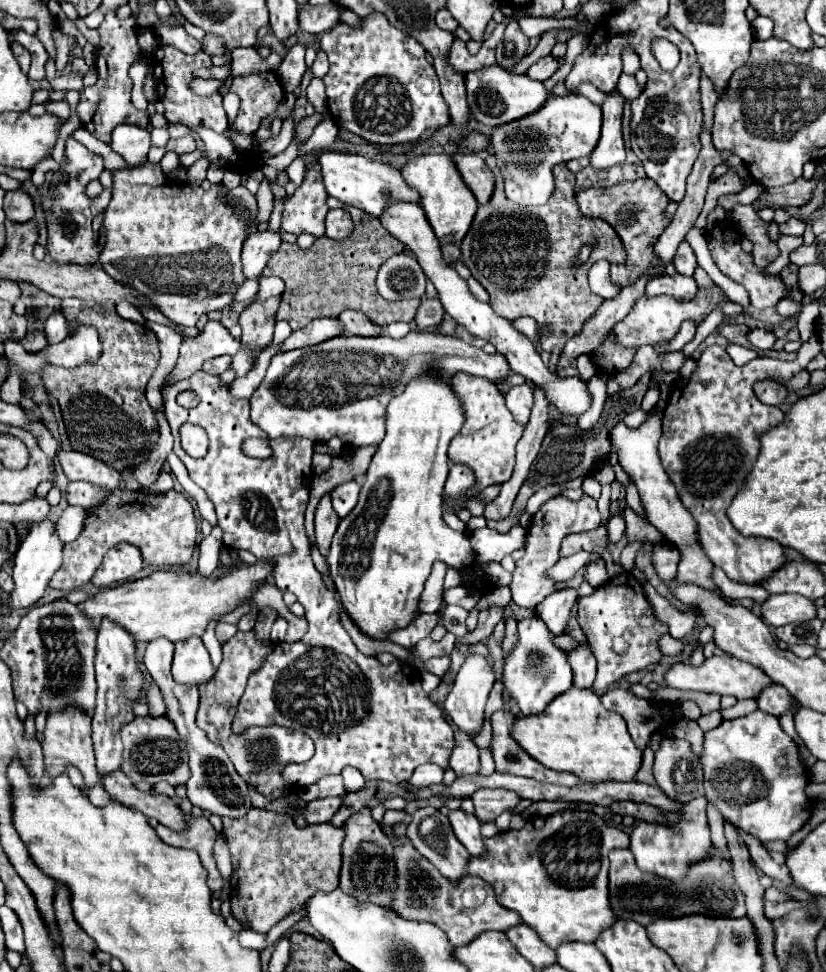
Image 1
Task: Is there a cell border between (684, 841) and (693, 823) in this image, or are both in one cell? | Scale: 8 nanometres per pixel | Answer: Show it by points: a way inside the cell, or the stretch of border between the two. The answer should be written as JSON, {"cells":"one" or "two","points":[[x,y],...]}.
{"cells":"one","points":[[688,833]]}

